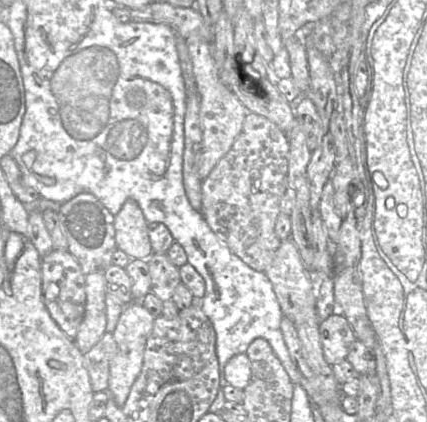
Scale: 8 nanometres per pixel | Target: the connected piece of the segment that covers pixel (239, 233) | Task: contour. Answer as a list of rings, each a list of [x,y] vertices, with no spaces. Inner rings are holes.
[[[248,113],[229,152],[202,182],[200,213],[228,248],[256,271],[264,272],[284,240],[275,232],[287,179],[289,142],[275,123]]]

